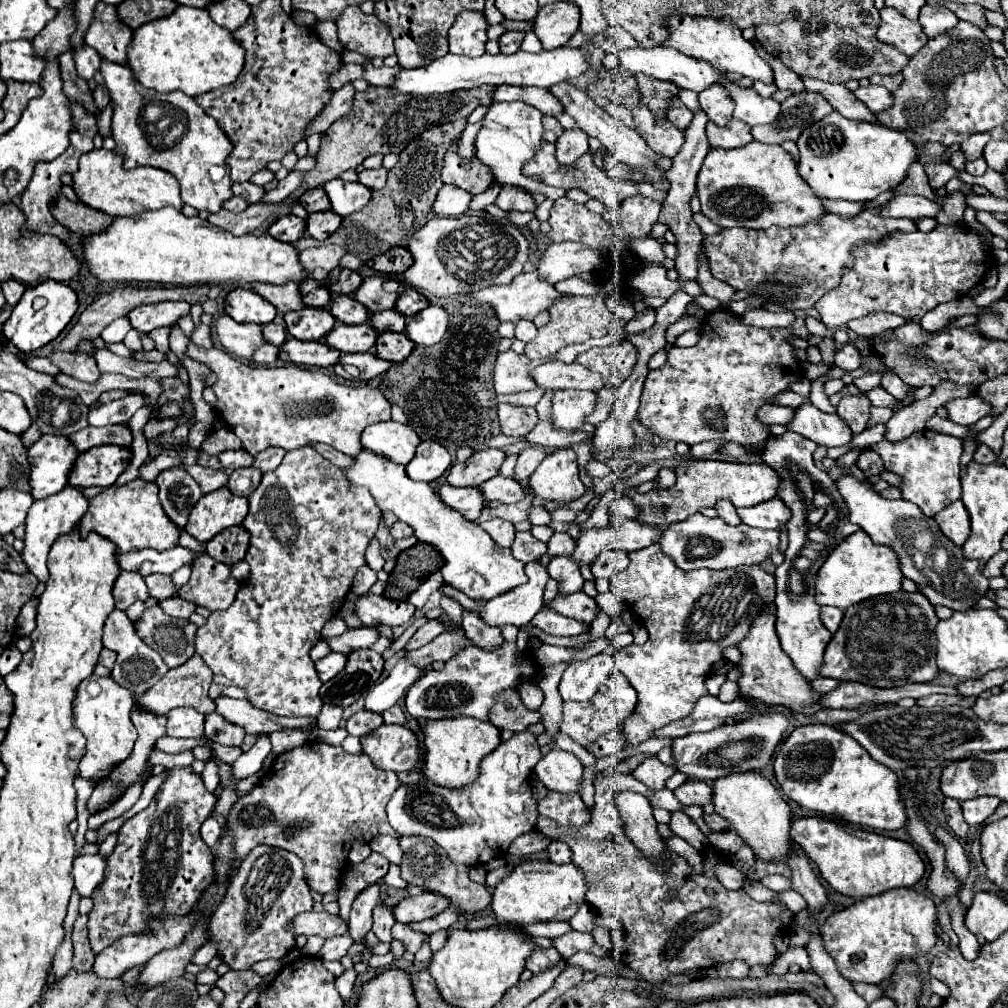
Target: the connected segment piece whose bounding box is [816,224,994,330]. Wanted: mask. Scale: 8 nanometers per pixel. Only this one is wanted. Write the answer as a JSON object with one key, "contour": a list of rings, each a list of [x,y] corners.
{"contour":[[[938,226],[932,232],[892,232],[878,242],[864,242],[852,248],[854,264],[844,270],[844,278],[840,286],[824,294],[816,302],[816,310],[820,312],[820,320],[830,328],[836,330],[840,324],[848,320],[862,318],[872,312],[890,312],[904,318],[922,318],[926,312],[936,308],[942,302],[950,302],[958,296],[970,292],[976,284],[982,282],[986,270],[994,264],[994,260],[982,250],[982,242],[974,230],[966,230],[964,226]]]}

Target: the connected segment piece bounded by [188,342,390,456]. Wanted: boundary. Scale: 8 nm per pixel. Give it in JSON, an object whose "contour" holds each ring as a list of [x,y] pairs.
{"contour":[[[192,342],[188,344],[188,356],[204,362],[218,376],[212,386],[218,398],[214,408],[252,456],[270,446],[294,450],[308,442],[324,442],[348,456],[356,456],[364,428],[390,420],[390,402],[378,388],[344,386],[318,370],[300,366],[252,368],[222,348],[206,350]]]}

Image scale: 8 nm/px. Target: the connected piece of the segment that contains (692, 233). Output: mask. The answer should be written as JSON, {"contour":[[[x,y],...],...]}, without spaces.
{"contour":[[[700,112],[694,116],[692,124],[686,128],[684,132],[684,144],[680,148],[680,152],[672,158],[672,168],[666,172],[666,178],[670,182],[670,190],[668,190],[668,198],[664,200],[662,204],[662,210],[660,210],[660,222],[666,224],[678,238],[676,246],[678,246],[678,258],[676,258],[676,270],[680,274],[680,280],[690,280],[690,278],[696,278],[698,274],[698,262],[696,262],[696,256],[698,256],[698,250],[700,250],[700,244],[704,240],[704,234],[700,232],[700,228],[694,224],[692,220],[692,208],[690,208],[690,198],[694,196],[696,192],[696,174],[700,172],[700,166],[710,150],[708,146],[708,140],[706,140],[706,114]]]}

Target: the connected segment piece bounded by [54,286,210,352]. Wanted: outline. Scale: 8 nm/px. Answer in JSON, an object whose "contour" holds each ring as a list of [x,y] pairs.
{"contour":[[[126,286],[126,288],[118,288],[118,290],[110,292],[110,294],[100,296],[96,302],[92,302],[82,312],[80,320],[74,324],[74,328],[68,332],[68,336],[54,350],[74,352],[80,340],[94,340],[94,338],[98,338],[102,334],[102,330],[110,322],[114,322],[120,316],[126,316],[128,310],[134,310],[136,306],[154,304],[154,302],[166,302],[166,300],[184,300],[188,304],[202,304],[202,302],[208,300],[208,290],[210,290],[210,286],[176,286],[176,288],[162,288],[162,286],[156,286],[156,288],[132,288],[132,286]]]}

